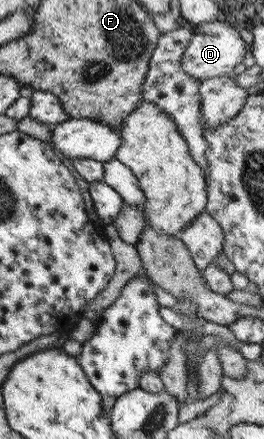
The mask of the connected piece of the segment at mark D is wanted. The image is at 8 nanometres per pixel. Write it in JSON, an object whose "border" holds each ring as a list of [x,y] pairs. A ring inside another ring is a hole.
{"border":[[[222,21],[205,22],[191,26],[192,36],[179,59],[178,68],[190,78],[203,81],[231,74],[235,65],[243,62],[246,45],[239,37],[238,30]]]}

